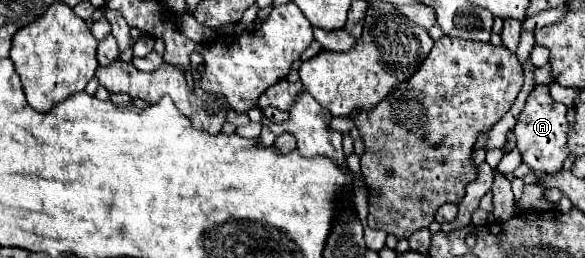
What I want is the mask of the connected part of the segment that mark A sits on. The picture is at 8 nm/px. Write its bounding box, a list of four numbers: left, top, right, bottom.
[515,85,569,173]

